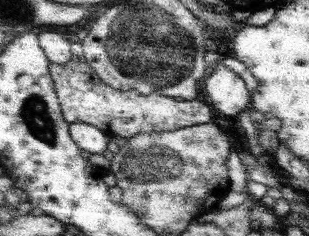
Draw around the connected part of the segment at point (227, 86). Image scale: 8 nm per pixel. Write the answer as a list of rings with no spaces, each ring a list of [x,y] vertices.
[[[215,63],[204,77],[204,95],[209,105],[228,118],[236,117],[250,108],[250,92],[241,77]]]

